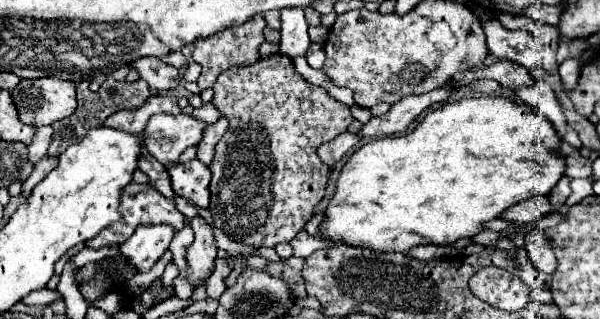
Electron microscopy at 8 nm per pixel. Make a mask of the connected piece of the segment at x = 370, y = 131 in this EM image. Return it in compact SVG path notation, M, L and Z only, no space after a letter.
M438 88L438 90L432 90L428 94L406 96L404 100L398 100L384 116L372 118L368 124L364 124L364 128L358 134L362 138L382 138L382 136L400 134L400 132L404 132L410 126L410 122L420 112L424 112L426 108L430 108L436 102L448 100L450 94L452 94L452 90Z

